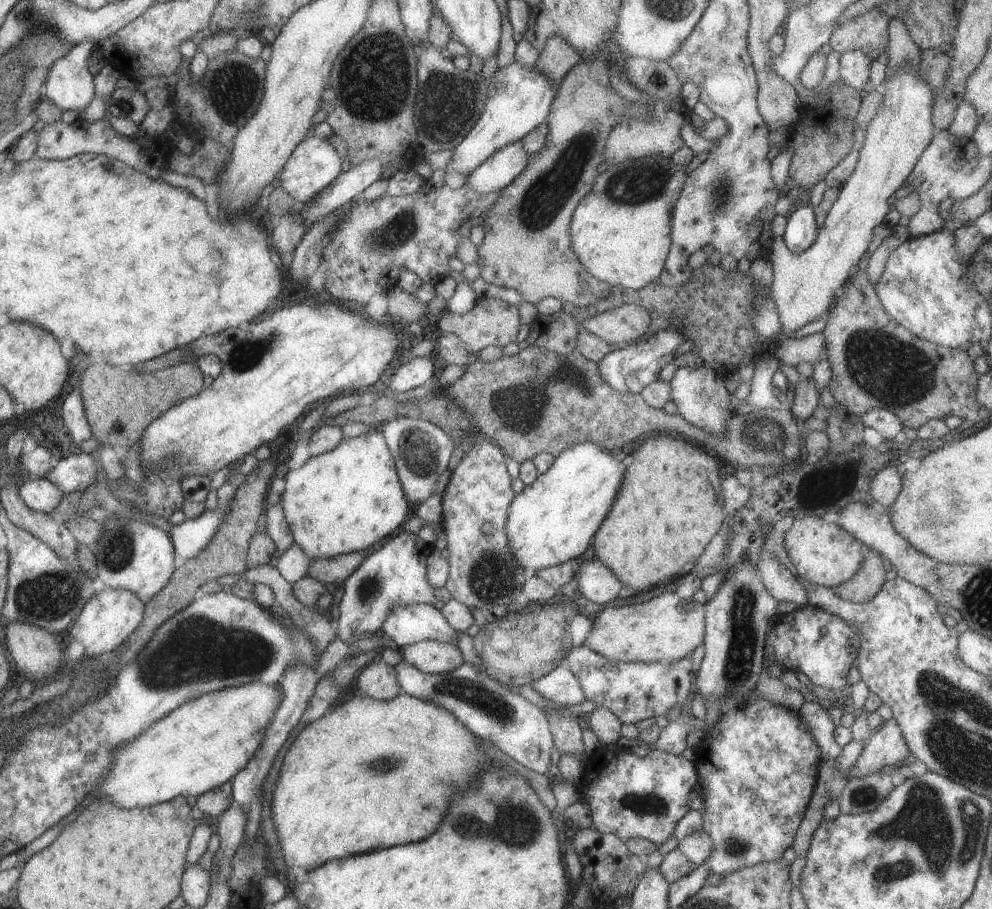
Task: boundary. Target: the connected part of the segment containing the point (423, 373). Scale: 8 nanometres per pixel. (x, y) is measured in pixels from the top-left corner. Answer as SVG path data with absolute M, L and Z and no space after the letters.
M419 356L409 360L406 364L400 364L399 368L389 374L387 393L394 395L398 392L411 390L425 380L433 378L433 364L430 356Z

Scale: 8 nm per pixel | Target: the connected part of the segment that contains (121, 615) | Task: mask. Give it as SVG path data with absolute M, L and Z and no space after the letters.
M99 587L81 608L69 631L71 641L77 640L83 646L83 658L92 659L104 656L115 650L139 626L143 620L144 601L127 590L111 590Z

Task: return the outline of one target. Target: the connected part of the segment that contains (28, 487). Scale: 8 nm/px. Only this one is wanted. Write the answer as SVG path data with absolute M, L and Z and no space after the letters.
M42 477L24 481L18 493L27 508L40 513L51 512L64 496L57 486Z

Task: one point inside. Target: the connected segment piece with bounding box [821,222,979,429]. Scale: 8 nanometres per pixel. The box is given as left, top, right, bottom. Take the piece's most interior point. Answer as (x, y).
(875, 363)

